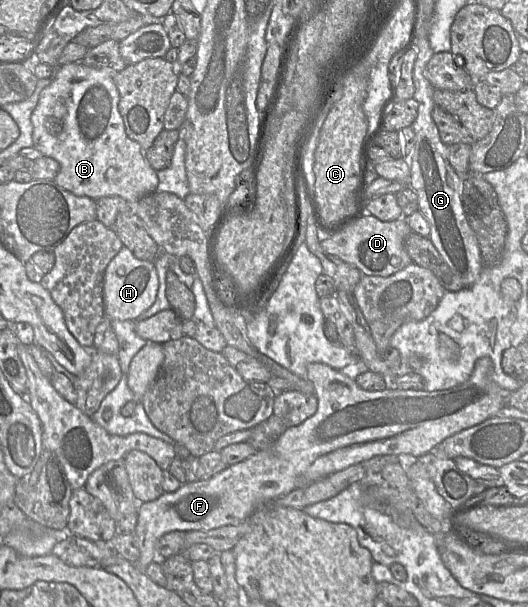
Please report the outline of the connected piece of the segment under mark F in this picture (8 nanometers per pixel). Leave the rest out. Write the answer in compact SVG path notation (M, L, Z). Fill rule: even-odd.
M482 357L475 363L469 379L445 390L399 390L389 387L382 391L366 391L353 378L323 363L307 366L306 378L312 382L318 400L314 415L298 426L286 428L269 447L257 450L247 459L226 467L222 472L207 480L187 482L175 492L164 492L159 498L138 504L137 524L134 537L138 542L140 558L134 564L145 572L148 565L158 559L157 541L171 531L211 530L226 525L237 525L261 506L291 491L316 482L342 471L352 465L362 463L377 455L397 455L400 460L416 461L416 458L429 453L444 439L473 427L485 420L496 417L498 410L507 405L509 392L492 380L493 362L490 357Z

